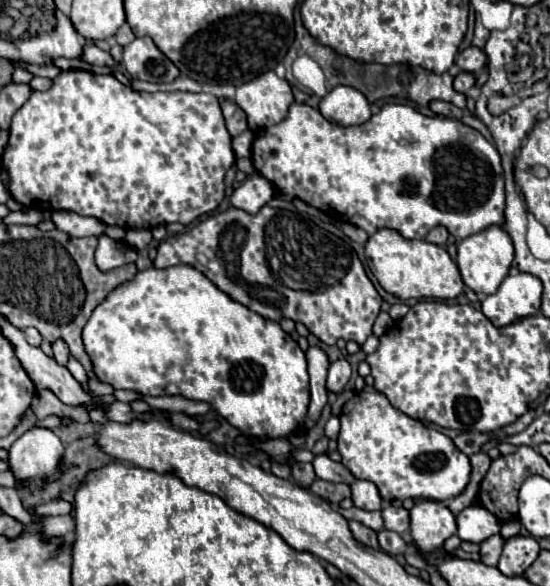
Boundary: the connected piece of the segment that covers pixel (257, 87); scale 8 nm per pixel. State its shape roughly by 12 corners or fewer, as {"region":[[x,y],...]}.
{"region":[[267,71],[239,85],[235,103],[249,129],[285,119],[293,93]]}

